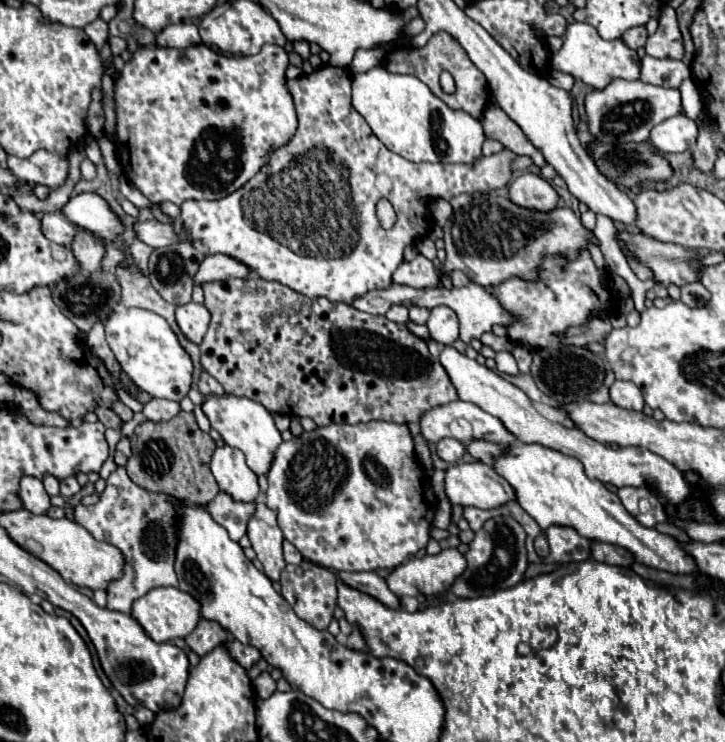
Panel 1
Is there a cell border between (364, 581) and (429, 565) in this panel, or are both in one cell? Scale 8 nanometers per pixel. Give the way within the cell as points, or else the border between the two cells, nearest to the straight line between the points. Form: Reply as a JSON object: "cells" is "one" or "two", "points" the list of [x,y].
{"cells":"two","points":[[386,580],[388,588],[390,588],[390,590],[394,594],[396,594],[396,596],[398,596],[398,598],[400,599]]}

